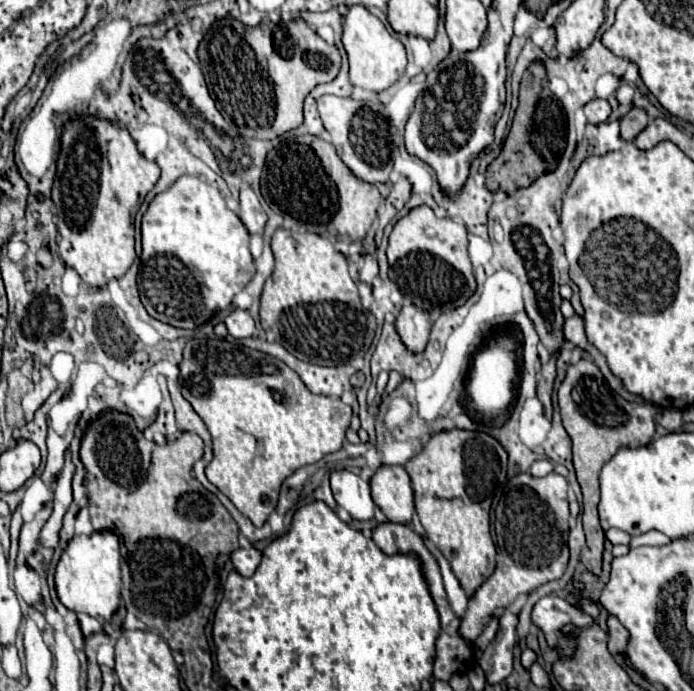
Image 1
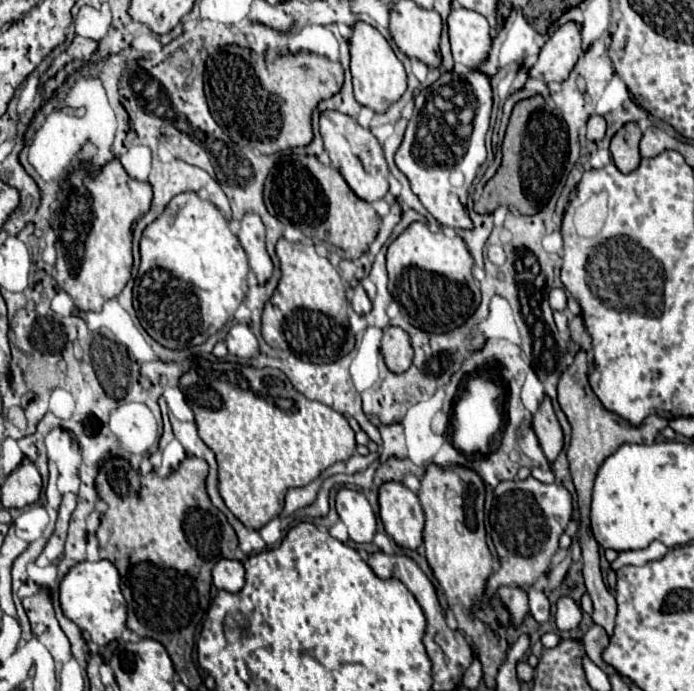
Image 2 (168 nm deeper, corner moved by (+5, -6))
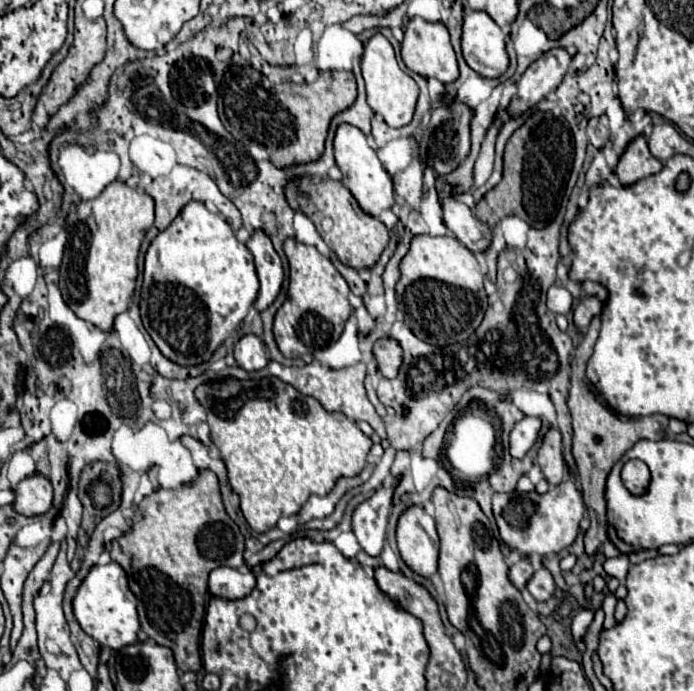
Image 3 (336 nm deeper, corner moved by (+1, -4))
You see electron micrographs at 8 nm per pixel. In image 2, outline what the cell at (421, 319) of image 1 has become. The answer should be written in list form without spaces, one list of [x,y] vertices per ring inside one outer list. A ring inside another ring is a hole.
[[[386,327],[382,341],[380,341],[380,353],[384,357],[386,367],[392,373],[404,373],[414,357],[410,339],[406,335],[406,331],[402,331],[400,327]]]

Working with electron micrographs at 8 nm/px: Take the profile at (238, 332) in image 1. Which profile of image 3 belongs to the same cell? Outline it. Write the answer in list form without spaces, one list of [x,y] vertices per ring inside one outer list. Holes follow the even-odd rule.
[[[252,333],[242,335],[240,341],[234,345],[234,359],[246,371],[260,371],[268,363],[260,337]]]

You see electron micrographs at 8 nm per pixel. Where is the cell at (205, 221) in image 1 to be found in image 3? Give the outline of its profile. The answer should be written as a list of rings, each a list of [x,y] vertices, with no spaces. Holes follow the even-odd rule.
[[[190,201],[182,207],[178,217],[152,239],[146,251],[140,315],[146,331],[164,357],[178,365],[200,365],[208,361],[214,349],[244,321],[256,293],[258,275],[253,256],[246,245],[236,240],[233,230],[221,214],[208,211],[203,202]]]

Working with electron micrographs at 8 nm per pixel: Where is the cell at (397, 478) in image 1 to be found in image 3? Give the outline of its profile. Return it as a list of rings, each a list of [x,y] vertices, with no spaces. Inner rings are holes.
[[[408,505],[396,525],[396,541],[402,559],[420,575],[432,577],[438,561],[438,535],[434,519],[420,505]]]

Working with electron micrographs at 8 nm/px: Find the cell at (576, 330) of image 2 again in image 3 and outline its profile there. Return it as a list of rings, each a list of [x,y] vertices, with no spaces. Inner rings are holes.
[[[586,297],[580,301],[580,305],[574,309],[574,325],[582,331],[590,325],[590,321],[602,313],[602,303],[596,297]]]

